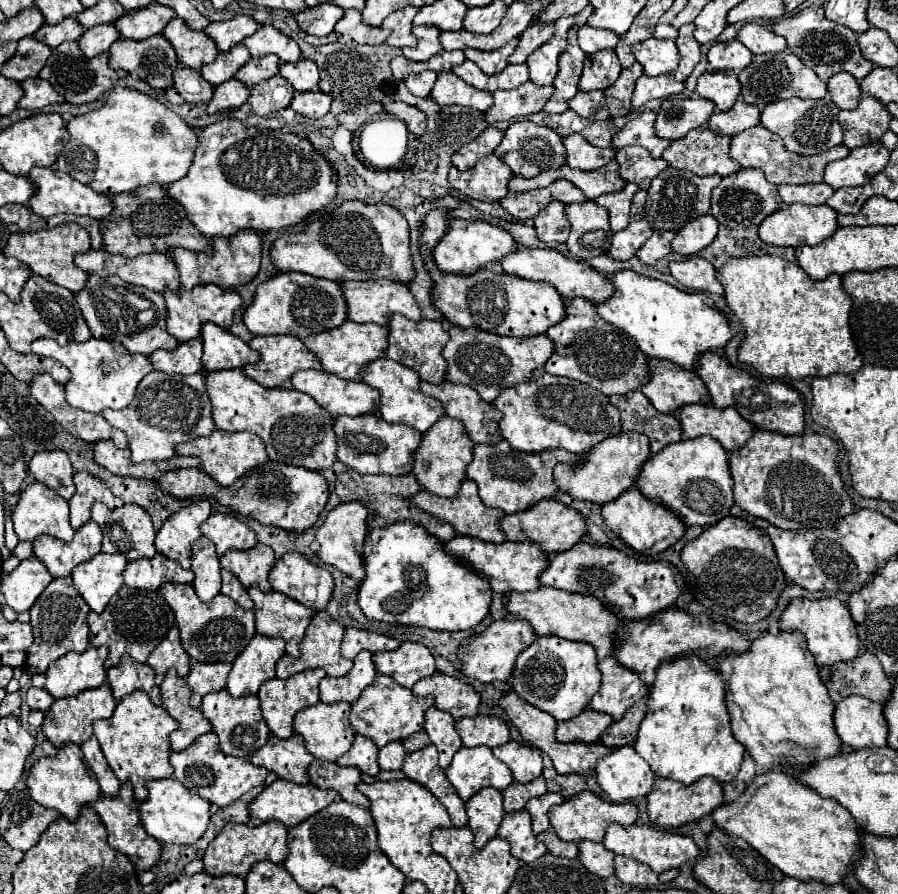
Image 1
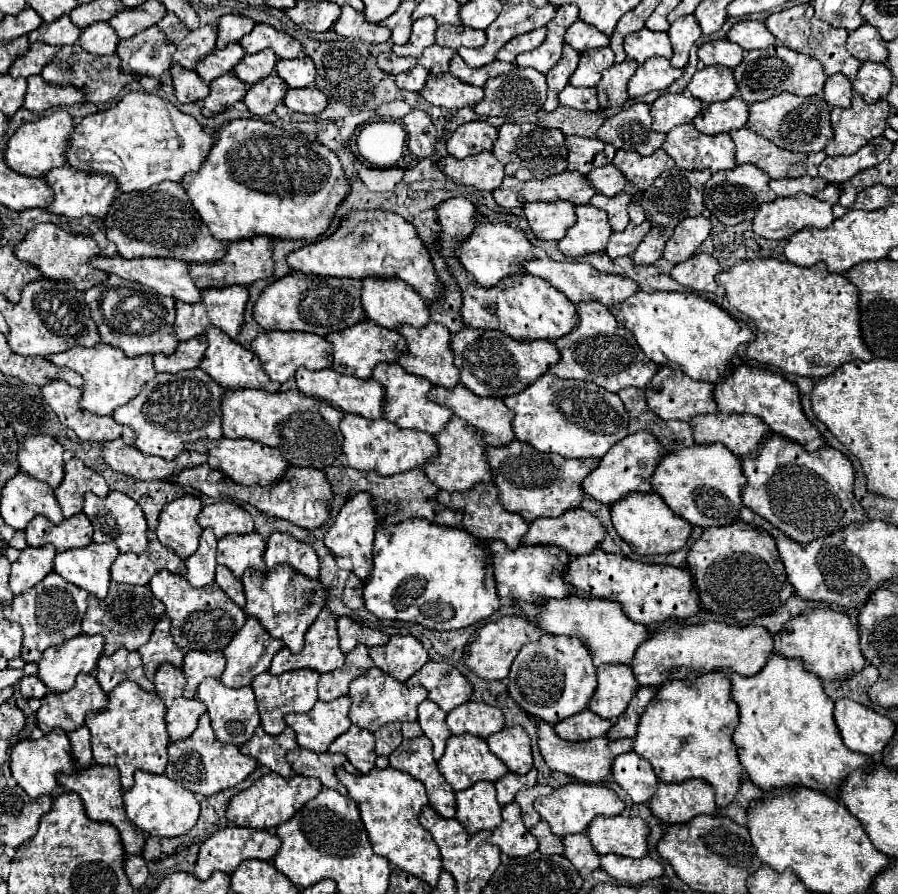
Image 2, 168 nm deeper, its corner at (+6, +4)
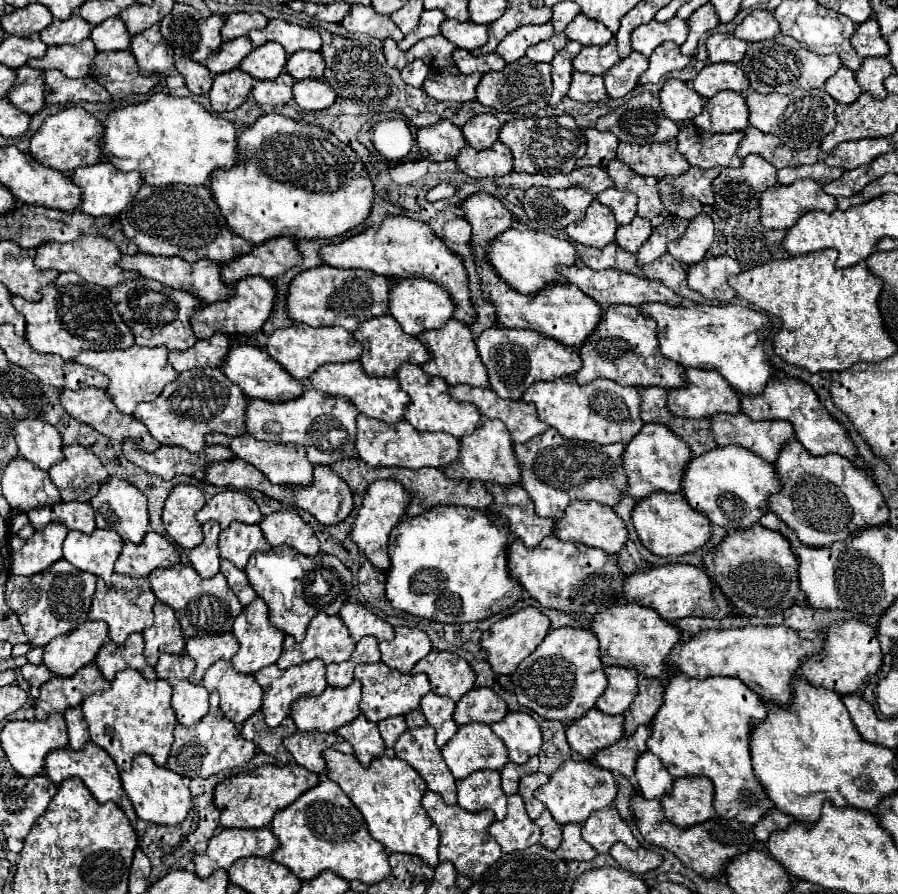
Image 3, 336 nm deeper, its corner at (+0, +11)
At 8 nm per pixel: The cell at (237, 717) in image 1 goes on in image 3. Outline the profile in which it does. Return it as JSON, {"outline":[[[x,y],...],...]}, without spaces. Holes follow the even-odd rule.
{"outline":[[[229,660],[211,664],[205,672],[203,686],[209,692],[219,692],[221,710],[237,726],[261,708],[263,688],[255,682],[253,674],[237,672]]]}

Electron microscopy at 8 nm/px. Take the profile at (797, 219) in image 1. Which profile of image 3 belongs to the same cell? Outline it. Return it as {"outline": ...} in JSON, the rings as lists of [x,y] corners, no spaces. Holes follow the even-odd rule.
{"outline":[[[799,180],[789,186],[767,188],[759,198],[761,224],[765,228],[791,228],[809,210],[837,210],[837,200],[823,192],[815,180]]]}

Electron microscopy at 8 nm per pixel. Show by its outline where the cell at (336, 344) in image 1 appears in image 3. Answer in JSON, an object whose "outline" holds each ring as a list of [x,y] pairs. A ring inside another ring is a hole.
{"outline":[[[389,314],[367,320],[355,332],[355,338],[363,342],[363,354],[361,354],[361,360],[359,362],[363,364],[365,372],[371,374],[371,376],[395,376],[397,370],[399,370],[399,366],[405,364],[405,362],[417,364],[417,366],[423,366],[423,364],[429,362],[427,348],[423,348],[423,344],[415,336],[405,334],[401,330],[399,322],[395,318],[391,318]]]}

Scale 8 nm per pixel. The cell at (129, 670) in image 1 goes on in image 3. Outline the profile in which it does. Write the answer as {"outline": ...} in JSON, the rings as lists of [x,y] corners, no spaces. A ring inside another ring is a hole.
{"outline":[[[131,634],[125,644],[117,646],[113,642],[107,642],[101,646],[95,658],[97,668],[103,672],[105,680],[113,680],[117,672],[125,668],[135,668],[141,674],[149,674],[147,678],[157,680],[157,674],[153,668],[147,666],[143,658],[143,636],[141,634]]]}

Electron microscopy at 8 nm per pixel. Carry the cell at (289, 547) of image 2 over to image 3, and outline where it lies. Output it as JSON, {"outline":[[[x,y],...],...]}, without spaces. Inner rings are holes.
{"outline":[[[283,510],[263,516],[259,522],[271,546],[289,546],[301,554],[319,554],[319,540],[295,510]]]}

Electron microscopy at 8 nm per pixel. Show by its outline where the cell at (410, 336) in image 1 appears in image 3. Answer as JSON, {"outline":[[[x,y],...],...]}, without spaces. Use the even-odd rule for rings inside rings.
{"outline":[[[449,320],[449,324],[445,324],[439,330],[431,330],[431,332],[423,332],[417,336],[419,342],[423,346],[427,346],[431,360],[423,366],[423,370],[429,376],[439,376],[443,378],[449,386],[457,386],[457,384],[469,384],[475,388],[489,388],[489,380],[487,380],[487,368],[483,366],[479,352],[477,352],[477,344],[475,338],[471,334],[471,328],[465,324],[459,324],[457,320]]]}

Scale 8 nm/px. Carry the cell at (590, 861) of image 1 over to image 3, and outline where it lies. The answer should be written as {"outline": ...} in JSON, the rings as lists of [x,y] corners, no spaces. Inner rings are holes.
{"outline":[[[581,824],[563,826],[561,852],[565,860],[593,860],[597,852],[581,838]]]}

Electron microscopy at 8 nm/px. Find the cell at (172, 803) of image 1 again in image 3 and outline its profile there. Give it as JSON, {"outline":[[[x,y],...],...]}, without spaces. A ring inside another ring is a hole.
{"outline":[[[139,754],[133,758],[133,764],[129,770],[119,772],[121,774],[121,786],[127,792],[129,800],[133,802],[135,814],[141,820],[161,824],[161,826],[173,826],[185,820],[189,814],[193,802],[191,802],[191,792],[183,784],[183,778],[167,768],[157,766],[149,754]]]}

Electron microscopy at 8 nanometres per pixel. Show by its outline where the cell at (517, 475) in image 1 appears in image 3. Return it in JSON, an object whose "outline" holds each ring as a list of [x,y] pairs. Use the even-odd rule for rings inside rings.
{"outline":[[[555,428],[531,438],[527,444],[515,444],[515,454],[521,464],[521,486],[535,502],[535,510],[543,518],[561,520],[565,508],[575,500],[597,500],[615,506],[627,490],[627,476],[623,472],[623,444],[591,444],[575,442],[559,436]]]}

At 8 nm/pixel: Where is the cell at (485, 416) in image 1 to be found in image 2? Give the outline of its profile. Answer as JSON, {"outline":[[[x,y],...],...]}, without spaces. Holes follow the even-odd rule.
{"outline":[[[461,383],[453,389],[433,387],[433,399],[439,405],[453,409],[453,413],[465,419],[469,425],[483,433],[483,441],[487,445],[505,445],[515,439],[511,429],[513,411],[509,411],[499,397],[477,397]]]}

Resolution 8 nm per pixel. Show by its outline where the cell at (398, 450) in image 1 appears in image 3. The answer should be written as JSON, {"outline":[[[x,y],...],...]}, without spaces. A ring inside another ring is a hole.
{"outline":[[[363,414],[357,416],[355,448],[359,452],[359,458],[371,466],[403,466],[403,468],[413,468],[413,470],[423,468],[423,466],[445,468],[459,456],[459,440],[451,434],[419,432],[411,428],[411,424],[407,424],[405,420],[393,426],[393,424],[385,424],[381,420],[363,416]]]}

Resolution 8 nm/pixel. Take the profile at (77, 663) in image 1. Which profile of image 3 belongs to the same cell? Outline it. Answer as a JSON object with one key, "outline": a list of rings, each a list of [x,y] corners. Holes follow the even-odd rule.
{"outline":[[[87,620],[83,622],[79,628],[51,640],[45,646],[45,656],[43,656],[43,664],[57,676],[71,676],[75,674],[81,666],[91,664],[99,652],[99,648],[105,644],[107,640],[107,624],[105,622],[95,622],[95,620]]]}

